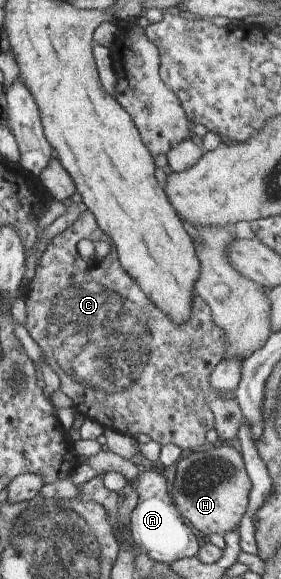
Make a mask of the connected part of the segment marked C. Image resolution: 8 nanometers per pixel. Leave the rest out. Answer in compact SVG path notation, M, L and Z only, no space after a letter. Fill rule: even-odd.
M87 209L79 214L72 225L62 230L61 233L56 234L45 246L45 250L41 254L39 260L39 267L33 274L33 278L25 289L24 294L26 300L25 305L25 324L24 328L29 336L35 342L35 346L43 352L43 358L46 358L51 370L58 375L59 387L58 389L71 399L73 407L82 415L84 419L91 419L91 422L98 423L101 430L111 429L118 433L129 434L135 436L136 434L146 434L150 440L154 440L157 444L166 445L174 444L181 450L191 450L197 446L206 446L206 432L214 428L214 418L212 412L209 410L208 404L205 403L203 392L208 388L208 376L210 372L216 367L216 364L224 358L226 354L226 342L222 340L224 334L223 329L220 329L212 321L210 308L207 306L197 294L192 297L192 305L190 312L190 319L187 324L176 325L171 322L166 314L163 314L148 298L147 295L136 285L136 282L121 268L118 258L116 257L116 250L110 241L110 238L97 226L94 216ZM82 238L91 240L93 244L101 240L109 245L109 252L100 260L91 259L85 270L76 269L73 261L79 257L75 245Z

